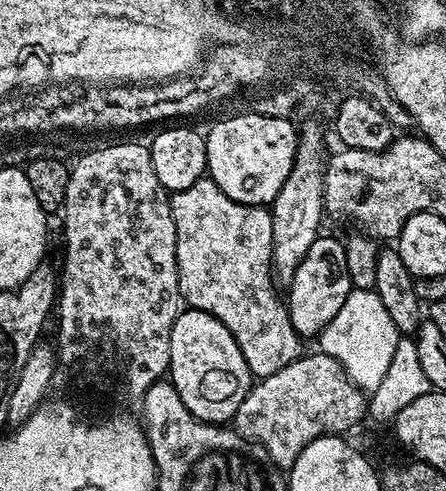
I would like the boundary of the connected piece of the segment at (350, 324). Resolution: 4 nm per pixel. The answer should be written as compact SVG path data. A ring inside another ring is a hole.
M352 289L345 304L341 304L341 312L337 312L337 316L333 316L333 320L329 320L327 327L317 336L317 343L322 353L340 362L354 385L370 392L381 384L381 380L385 380L385 372L389 372L400 337L399 329L393 320L389 320L389 312L385 312L385 304L381 304L381 296L377 296L374 289Z

